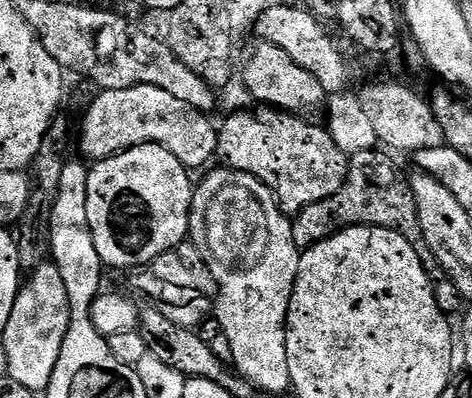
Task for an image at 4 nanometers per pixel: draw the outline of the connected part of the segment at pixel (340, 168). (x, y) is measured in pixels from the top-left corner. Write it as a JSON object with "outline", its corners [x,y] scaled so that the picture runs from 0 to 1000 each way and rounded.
{"outline":[[[536,271],[494,286],[477,309],[466,309],[460,342],[458,394],[470,397],[475,415],[489,427],[513,427],[540,442],[578,480],[597,530],[606,540],[627,543],[644,518],[667,513],[727,472],[739,437],[742,399],[720,377],[710,352],[682,314],[661,317],[661,304],[638,291],[606,286],[585,271]]]}

